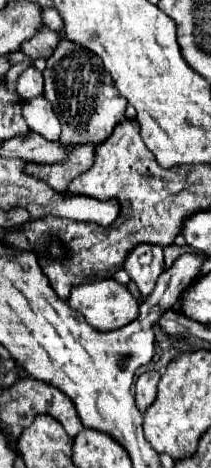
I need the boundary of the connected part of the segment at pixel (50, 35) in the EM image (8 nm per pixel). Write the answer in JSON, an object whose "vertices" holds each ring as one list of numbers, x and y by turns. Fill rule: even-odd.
{"vertices":[[43,27,43,29,39,29,27,43,21,45,21,51,23,51,25,55,29,55,31,59,35,59,35,57,47,59,47,57,55,51,55,47,59,45,59,41,61,41,61,39,59,39,59,33,57,33,57,31]]}

